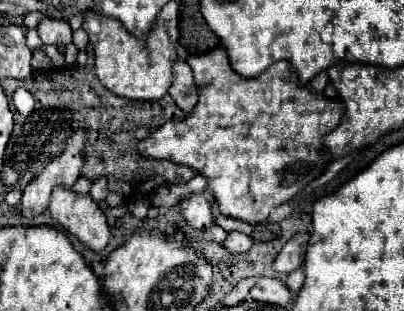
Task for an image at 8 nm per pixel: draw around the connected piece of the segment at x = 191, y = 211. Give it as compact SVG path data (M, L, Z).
M192 192L180 198L178 206L180 206L180 214L186 220L186 224L190 224L196 230L204 232L216 224L212 210L210 210L210 198L206 192Z

